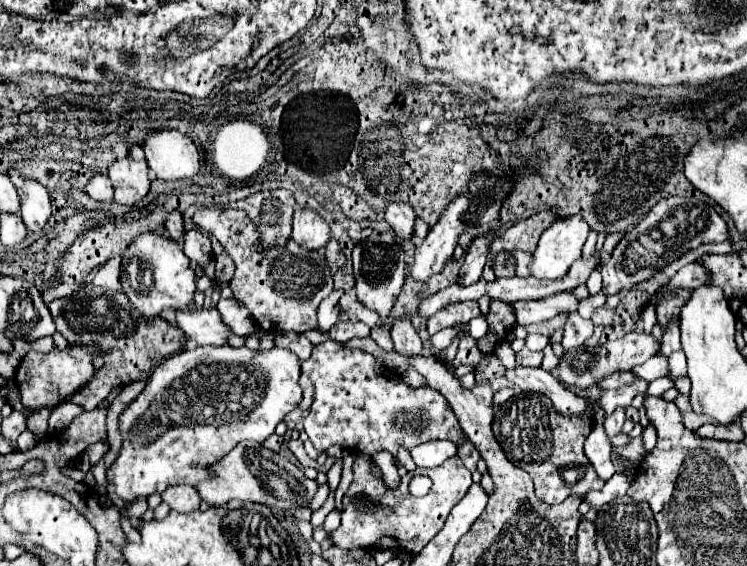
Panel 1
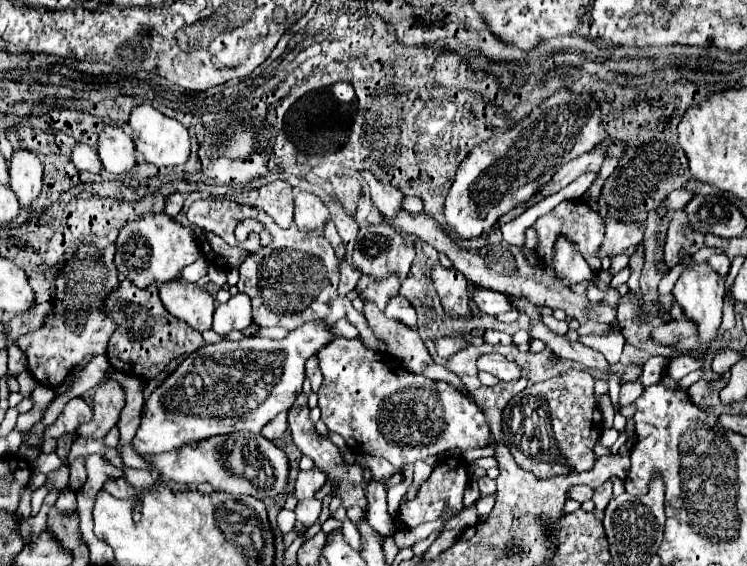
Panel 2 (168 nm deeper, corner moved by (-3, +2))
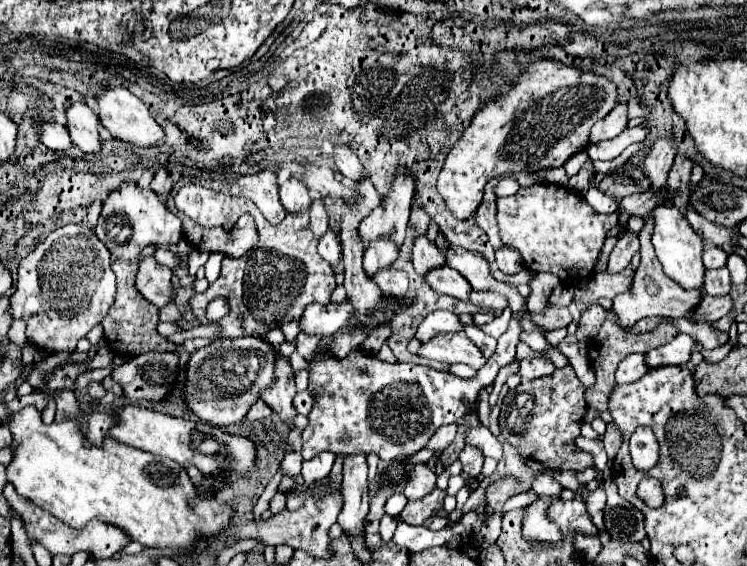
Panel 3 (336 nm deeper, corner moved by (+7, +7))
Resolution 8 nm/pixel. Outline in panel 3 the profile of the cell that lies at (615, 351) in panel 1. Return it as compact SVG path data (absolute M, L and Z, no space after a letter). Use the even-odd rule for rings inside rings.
M705 294L701 298L701 304L697 304L697 308L693 308L693 312L689 312L689 318L693 322L715 322L719 318L723 318L729 310L731 310L731 296L709 296Z

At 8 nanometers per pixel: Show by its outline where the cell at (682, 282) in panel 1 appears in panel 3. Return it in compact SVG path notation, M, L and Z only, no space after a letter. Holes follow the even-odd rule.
M711 246L703 252L703 264L705 268L723 268L727 262L727 252L723 248Z

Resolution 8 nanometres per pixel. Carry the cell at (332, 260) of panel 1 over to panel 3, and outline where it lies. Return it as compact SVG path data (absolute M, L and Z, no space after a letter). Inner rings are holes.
M313 200L311 208L309 208L309 214L311 214L311 230L315 232L315 236L325 236L325 230L329 230L329 224L327 224L327 212L325 212L325 204L323 200Z

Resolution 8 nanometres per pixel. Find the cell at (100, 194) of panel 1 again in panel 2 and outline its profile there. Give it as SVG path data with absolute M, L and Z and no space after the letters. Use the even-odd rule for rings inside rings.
M75 143L73 149L71 149L71 163L79 169L79 171L91 171L91 173L99 173L101 171L101 165L97 161L97 153L85 145L85 143Z

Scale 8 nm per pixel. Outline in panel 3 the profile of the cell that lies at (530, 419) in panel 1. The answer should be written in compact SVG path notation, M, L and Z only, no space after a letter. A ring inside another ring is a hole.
M565 366L561 370L555 370L551 376L523 382L517 388L509 390L501 404L499 428L501 436L517 450L521 458L535 460L549 470L563 468L579 472L593 466L591 454L575 444L585 412L585 386L575 376L575 370L571 366ZM523 418L527 418L527 428L517 428Z

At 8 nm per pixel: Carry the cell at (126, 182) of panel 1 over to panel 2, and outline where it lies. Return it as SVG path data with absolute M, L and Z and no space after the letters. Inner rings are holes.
M105 125L99 131L97 155L105 171L113 175L123 175L125 171L133 169L133 165L137 163L133 153L135 153L135 145L131 137L117 125Z

